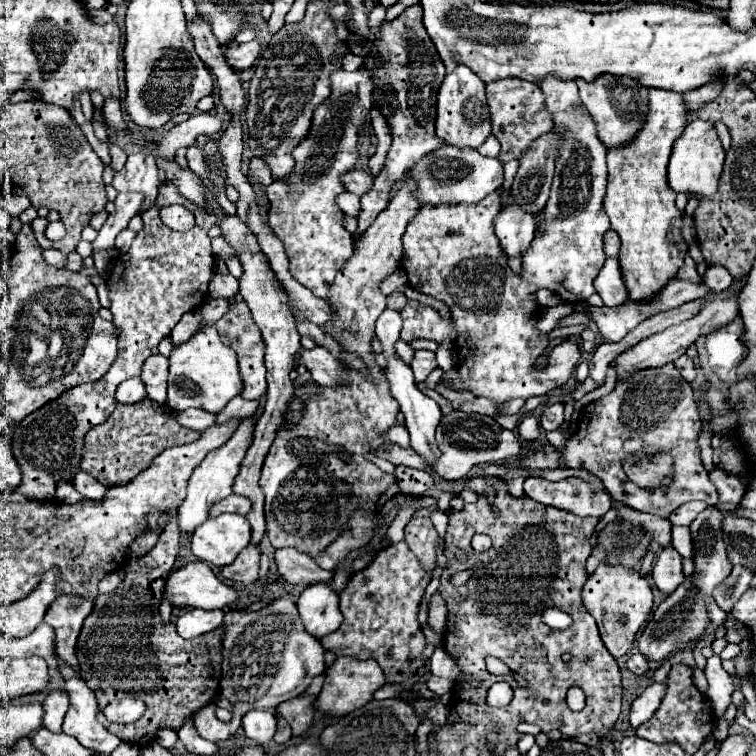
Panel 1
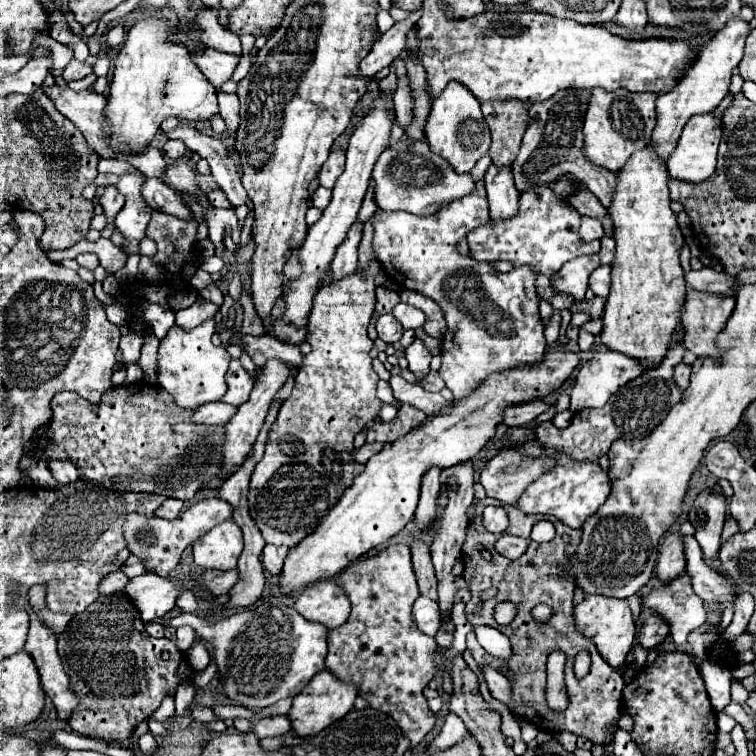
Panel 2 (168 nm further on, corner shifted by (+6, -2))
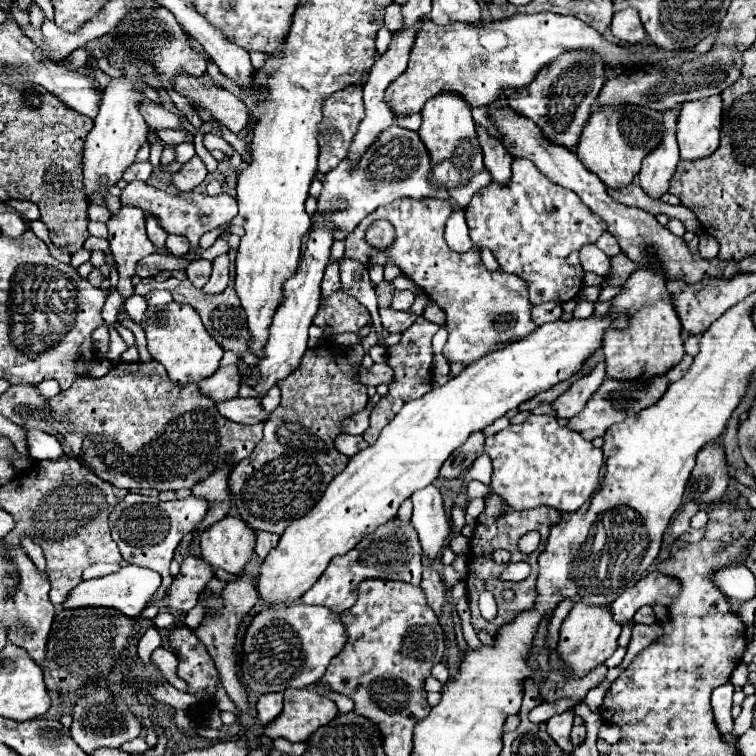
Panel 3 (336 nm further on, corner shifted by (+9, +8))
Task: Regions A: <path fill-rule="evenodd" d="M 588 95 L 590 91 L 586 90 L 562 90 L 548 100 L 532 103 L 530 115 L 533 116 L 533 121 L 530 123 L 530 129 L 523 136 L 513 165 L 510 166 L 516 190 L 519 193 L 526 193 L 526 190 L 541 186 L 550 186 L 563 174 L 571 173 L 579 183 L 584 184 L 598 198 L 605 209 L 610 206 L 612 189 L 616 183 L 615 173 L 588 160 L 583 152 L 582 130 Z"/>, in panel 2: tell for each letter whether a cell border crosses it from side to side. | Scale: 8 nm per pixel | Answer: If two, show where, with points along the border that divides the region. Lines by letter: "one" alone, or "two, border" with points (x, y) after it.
A: one

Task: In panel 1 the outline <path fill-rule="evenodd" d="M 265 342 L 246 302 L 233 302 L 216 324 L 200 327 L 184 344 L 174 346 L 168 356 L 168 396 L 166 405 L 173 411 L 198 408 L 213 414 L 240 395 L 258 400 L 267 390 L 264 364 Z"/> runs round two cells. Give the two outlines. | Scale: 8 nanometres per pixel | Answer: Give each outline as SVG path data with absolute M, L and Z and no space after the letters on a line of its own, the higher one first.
M233 302L227 313L215 324L219 335L227 342L228 347L235 351L238 358L239 374L243 381L241 395L244 400L258 400L267 390L266 367L264 364L265 342L261 337L261 331L247 307L246 302Z
M215 324L200 327L187 342L174 346L168 359L170 367L166 405L173 411L198 408L215 414L221 412L235 396L241 395L243 381L237 355L219 335Z

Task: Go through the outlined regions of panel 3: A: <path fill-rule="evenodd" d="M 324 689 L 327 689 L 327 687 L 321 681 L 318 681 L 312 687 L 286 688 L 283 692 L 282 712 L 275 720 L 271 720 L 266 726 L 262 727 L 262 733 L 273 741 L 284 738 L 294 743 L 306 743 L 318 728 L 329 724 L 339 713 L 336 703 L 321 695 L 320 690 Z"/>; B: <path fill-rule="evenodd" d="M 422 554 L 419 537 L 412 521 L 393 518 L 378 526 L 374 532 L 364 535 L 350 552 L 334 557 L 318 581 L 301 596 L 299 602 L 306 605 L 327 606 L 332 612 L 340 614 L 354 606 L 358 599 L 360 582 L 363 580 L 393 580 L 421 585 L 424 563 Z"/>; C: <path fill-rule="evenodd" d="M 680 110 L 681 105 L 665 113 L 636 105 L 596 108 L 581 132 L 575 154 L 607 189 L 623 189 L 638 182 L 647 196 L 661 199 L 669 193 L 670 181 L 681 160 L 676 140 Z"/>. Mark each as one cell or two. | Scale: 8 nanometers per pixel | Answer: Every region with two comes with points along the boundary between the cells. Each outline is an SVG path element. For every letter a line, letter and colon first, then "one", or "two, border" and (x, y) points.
A: one
B: one
C: two, border (663, 113), (663, 136), (659, 144), (640, 164), (636, 181)

